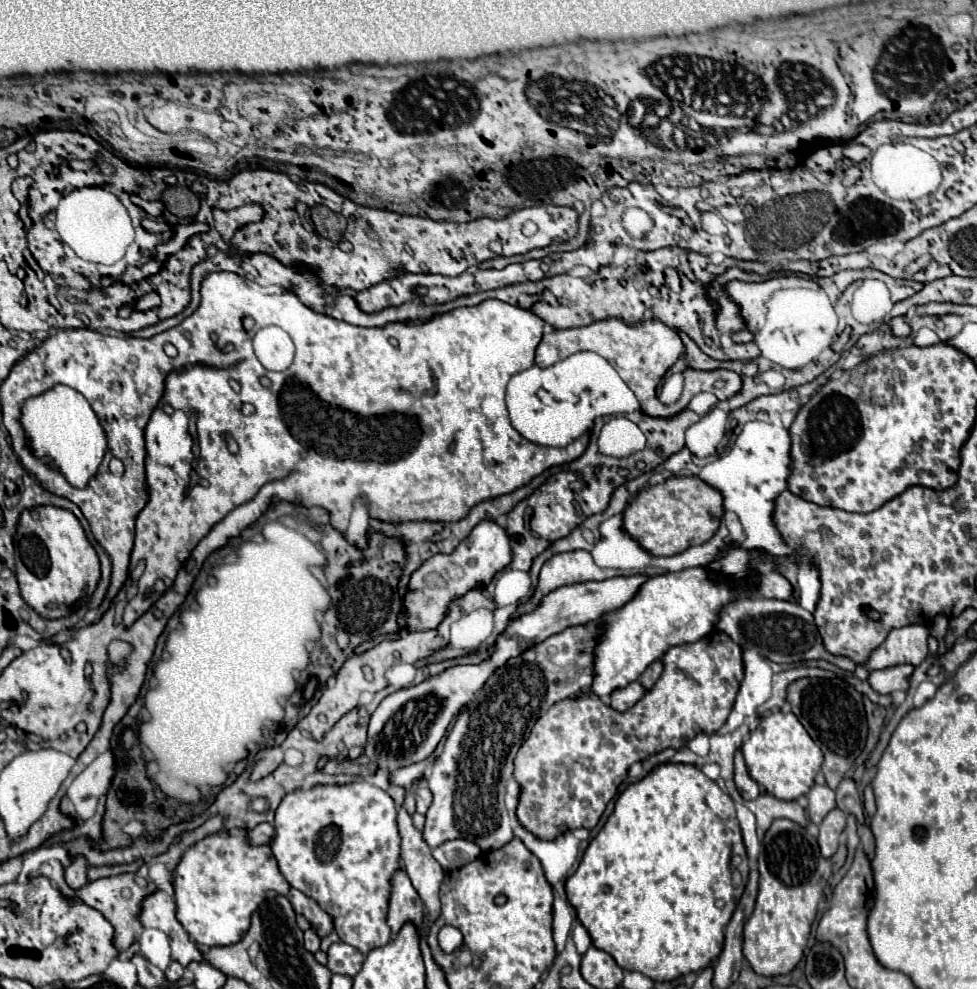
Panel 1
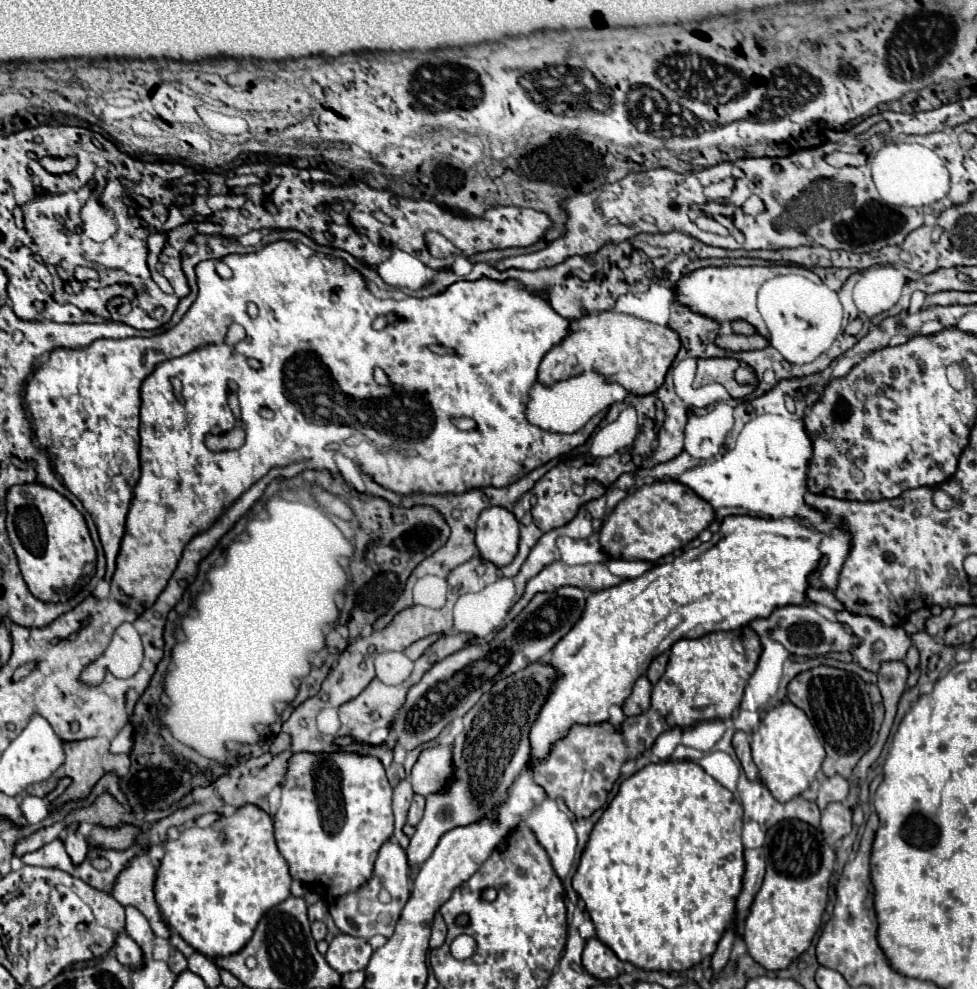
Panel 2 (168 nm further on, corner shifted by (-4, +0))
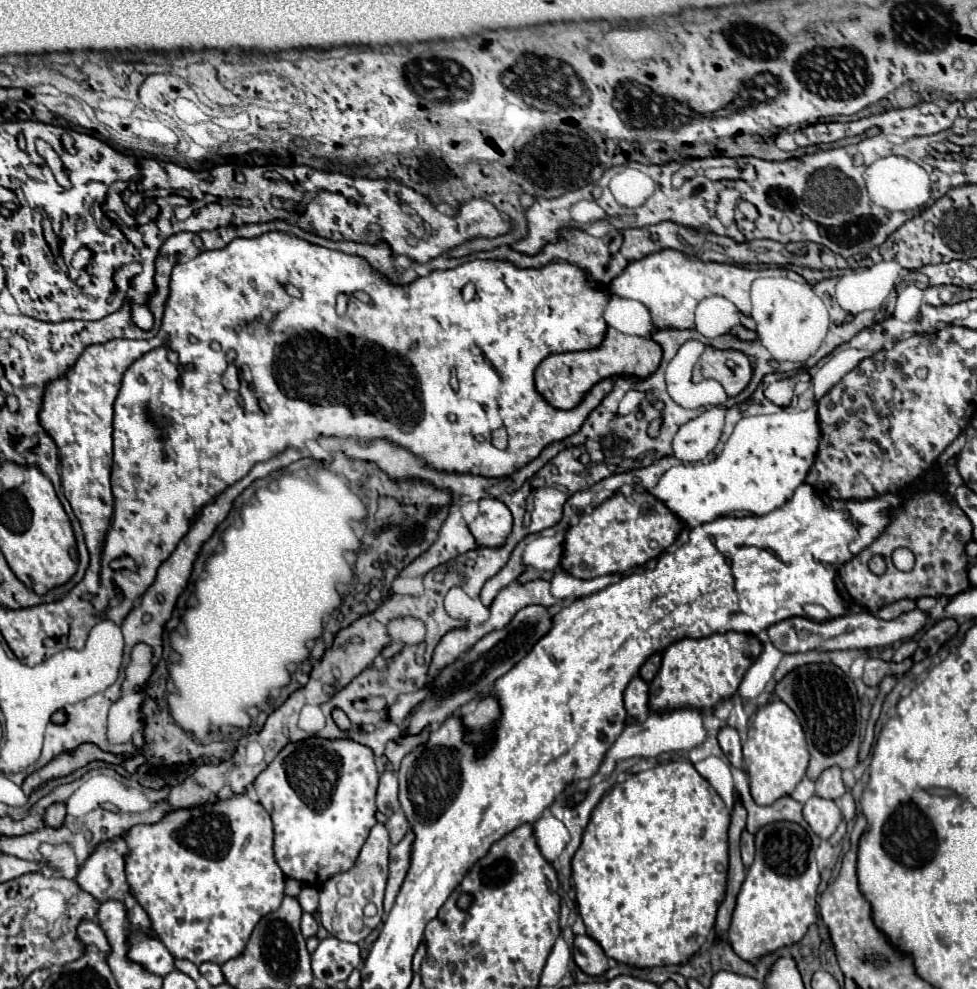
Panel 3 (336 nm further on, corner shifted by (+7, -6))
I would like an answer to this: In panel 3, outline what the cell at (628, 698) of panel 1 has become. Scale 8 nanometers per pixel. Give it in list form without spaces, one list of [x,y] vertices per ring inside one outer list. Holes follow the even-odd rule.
[[[633,678],[625,688],[625,708],[629,716],[645,722],[649,716],[649,684],[643,678]]]

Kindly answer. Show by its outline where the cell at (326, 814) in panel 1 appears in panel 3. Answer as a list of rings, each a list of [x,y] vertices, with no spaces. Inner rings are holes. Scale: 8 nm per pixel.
[[[311,736],[311,738],[305,738],[305,740],[299,740],[299,742],[289,742],[277,756],[275,760],[255,778],[255,792],[259,796],[259,802],[263,804],[263,808],[271,814],[273,818],[273,824],[275,824],[275,858],[277,858],[277,864],[281,866],[283,874],[287,878],[295,878],[295,880],[301,880],[305,884],[311,884],[311,886],[321,886],[327,878],[331,878],[333,874],[337,872],[343,872],[343,870],[349,870],[361,850],[361,846],[365,844],[365,838],[369,836],[369,830],[377,824],[375,820],[375,812],[377,812],[377,806],[375,806],[375,792],[377,792],[377,780],[379,780],[379,772],[375,768],[375,756],[373,756],[373,750],[369,750],[369,746],[363,746],[351,738],[339,738],[339,740],[327,740],[327,738],[319,738],[319,736]],[[329,776],[339,776],[335,780],[333,786],[329,786]],[[309,872],[309,874],[305,874]]]

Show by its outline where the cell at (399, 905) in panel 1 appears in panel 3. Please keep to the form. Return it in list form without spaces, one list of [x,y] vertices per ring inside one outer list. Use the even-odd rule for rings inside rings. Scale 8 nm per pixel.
[[[377,822],[371,832],[367,842],[363,844],[357,862],[345,870],[345,872],[337,872],[333,878],[329,878],[329,882],[323,882],[319,886],[319,918],[321,924],[325,926],[325,930],[331,936],[337,936],[339,940],[345,942],[361,942],[369,936],[369,932],[373,928],[377,928],[381,924],[381,916],[383,916],[383,892],[385,892],[385,882],[387,882],[387,864],[389,864],[389,834],[387,828]],[[367,902],[373,902],[377,906],[377,916],[367,918],[363,914],[363,906]]]

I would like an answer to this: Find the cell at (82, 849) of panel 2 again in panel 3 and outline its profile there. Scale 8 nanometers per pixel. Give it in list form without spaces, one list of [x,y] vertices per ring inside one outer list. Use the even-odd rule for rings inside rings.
[[[61,802],[51,804],[51,806],[47,808],[47,812],[45,812],[45,824],[47,824],[47,826],[57,828],[57,826],[63,824],[63,818],[65,818],[65,804],[61,804]]]

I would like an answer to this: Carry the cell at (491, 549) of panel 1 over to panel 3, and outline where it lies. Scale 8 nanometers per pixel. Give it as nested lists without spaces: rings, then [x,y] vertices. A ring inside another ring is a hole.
[[[483,498],[479,502],[479,514],[469,528],[479,546],[503,546],[511,532],[511,524],[511,510],[501,500]]]

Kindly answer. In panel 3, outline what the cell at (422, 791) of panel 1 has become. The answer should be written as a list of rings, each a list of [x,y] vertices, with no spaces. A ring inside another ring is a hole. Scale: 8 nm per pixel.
[[[401,810],[395,812],[395,814],[387,820],[387,830],[389,830],[389,840],[391,840],[391,844],[397,844],[397,842],[403,840],[403,836],[405,836],[407,830],[409,830],[409,822],[407,822],[407,818],[405,818],[405,814],[403,814]]]

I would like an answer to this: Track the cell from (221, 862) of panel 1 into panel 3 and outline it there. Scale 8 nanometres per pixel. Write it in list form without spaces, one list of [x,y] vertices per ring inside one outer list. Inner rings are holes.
[[[233,794],[227,800],[221,800],[221,798],[213,796],[211,802],[207,802],[201,808],[179,808],[179,810],[167,812],[155,824],[137,824],[137,826],[131,826],[123,834],[123,840],[127,842],[127,850],[129,850],[129,854],[125,856],[125,876],[127,876],[127,882],[131,886],[131,894],[143,906],[143,910],[149,914],[151,926],[153,926],[157,938],[167,946],[167,950],[175,958],[187,958],[187,960],[191,960],[197,966],[203,964],[203,962],[225,964],[227,960],[239,956],[243,952],[243,948],[245,948],[253,928],[257,926],[257,922],[265,914],[277,910],[281,900],[283,900],[283,896],[285,896],[283,894],[283,890],[285,890],[285,874],[279,868],[279,864],[275,860],[275,854],[273,854],[273,822],[271,822],[271,816],[267,814],[267,810],[259,802],[253,802],[247,794]]]

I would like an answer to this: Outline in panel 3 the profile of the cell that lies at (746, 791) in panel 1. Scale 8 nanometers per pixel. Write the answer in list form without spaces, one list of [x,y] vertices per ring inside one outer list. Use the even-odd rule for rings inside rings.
[[[723,726],[719,730],[719,746],[723,750],[723,754],[729,758],[729,762],[737,768],[741,768],[743,764],[743,754],[741,754],[741,738],[739,738],[739,732],[731,726]]]

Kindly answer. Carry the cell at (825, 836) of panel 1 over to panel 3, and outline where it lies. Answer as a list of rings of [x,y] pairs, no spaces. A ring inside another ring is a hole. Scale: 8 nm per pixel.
[[[811,796],[803,804],[803,818],[807,824],[813,828],[817,836],[827,840],[839,826],[841,822],[841,810],[833,800],[821,798],[821,796]]]

